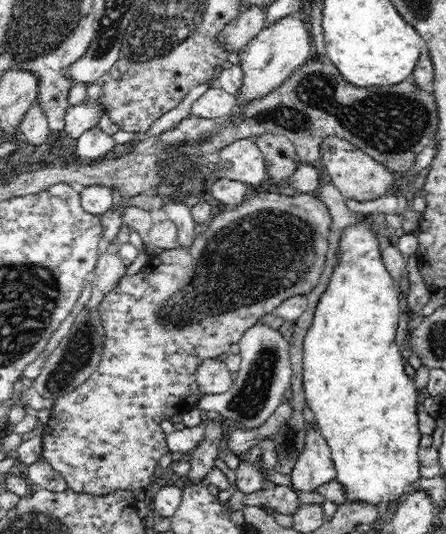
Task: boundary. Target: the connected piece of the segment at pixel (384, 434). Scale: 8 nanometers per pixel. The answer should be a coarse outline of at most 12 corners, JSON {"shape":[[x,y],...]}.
{"shape":[[360,220],[303,341],[346,502],[421,478],[400,290]]}

